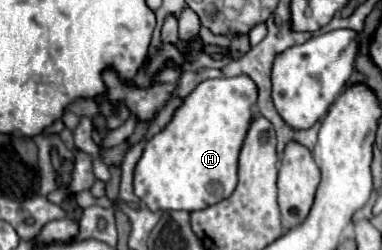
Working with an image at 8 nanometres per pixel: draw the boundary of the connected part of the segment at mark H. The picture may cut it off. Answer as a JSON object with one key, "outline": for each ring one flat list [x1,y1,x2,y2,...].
{"outline":[[222,77,222,79,206,79,198,83,192,93,182,101,182,105,174,111,170,123,156,133,144,147,144,153,134,169,134,195,150,209,150,211,198,211,208,205,214,205,226,199,236,183,238,169,238,153,248,131,248,123,254,117,256,103,256,85,250,77]]}

